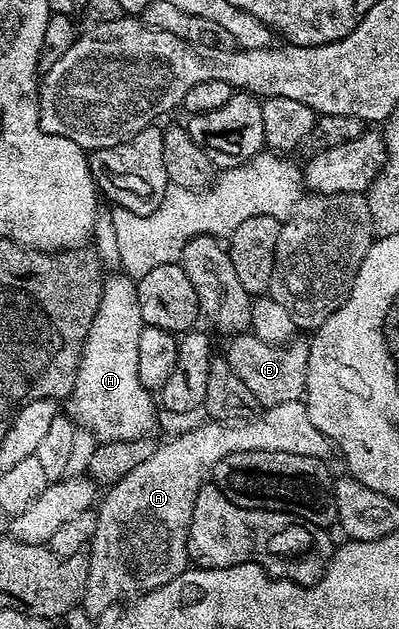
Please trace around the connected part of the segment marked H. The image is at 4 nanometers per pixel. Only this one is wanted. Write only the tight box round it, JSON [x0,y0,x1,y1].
[67,276,158,443]

